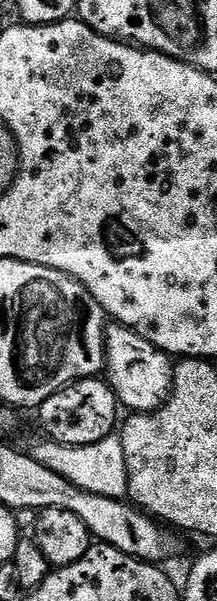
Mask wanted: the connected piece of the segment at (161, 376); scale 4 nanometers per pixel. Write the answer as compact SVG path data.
M111 322L107 326L106 349L104 378L119 404L125 410L127 407L127 412L136 415L151 415L154 411L161 411L174 392L175 360L152 345L152 341L144 341L140 333L123 323Z

